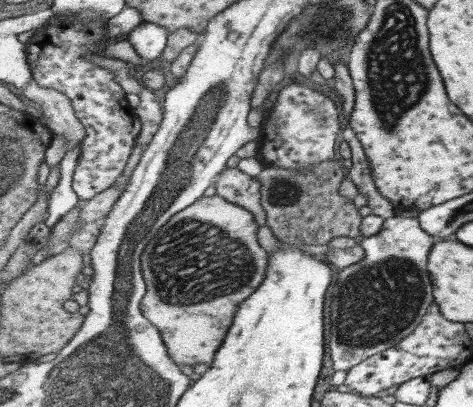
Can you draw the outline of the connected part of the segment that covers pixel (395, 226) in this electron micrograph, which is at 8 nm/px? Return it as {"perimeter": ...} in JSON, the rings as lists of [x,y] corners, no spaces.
{"perimeter":[[[393,215],[386,219],[383,229],[371,237],[363,237],[360,242],[366,256],[359,262],[338,273],[336,285],[327,292],[327,333],[328,348],[333,358],[335,370],[348,373],[355,365],[367,358],[385,352],[397,345],[404,337],[411,335],[422,323],[427,309],[433,305],[433,281],[429,275],[429,253],[435,245],[435,238],[429,235],[416,218]]]}

